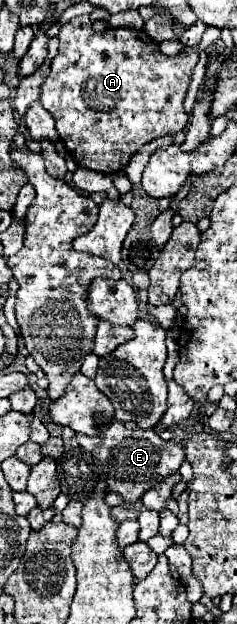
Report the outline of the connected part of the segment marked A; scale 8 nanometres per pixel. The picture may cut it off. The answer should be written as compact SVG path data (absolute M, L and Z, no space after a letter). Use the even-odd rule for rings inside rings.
M77 16L65 24L61 24L59 28L59 52L57 56L51 60L51 72L49 76L45 78L43 86L41 86L41 104L43 108L55 118L55 124L57 124L57 132L67 148L67 152L73 156L73 160L77 162L79 168L87 168L87 170L93 170L93 172L101 172L101 174L115 174L115 172L121 172L125 170L125 166L129 164L131 156L147 142L151 140L157 140L161 136L173 136L177 132L181 132L189 120L185 108L183 108L183 100L185 100L185 94L189 90L189 84L191 84L191 74L193 74L193 68L195 64L199 62L199 54L197 54L197 48L189 48L185 52L179 52L177 56L165 56L161 54L159 50L159 44L155 40L151 40L145 30L133 30L133 28L105 28L103 32L95 32L93 30L93 24L89 20L89 16Z

